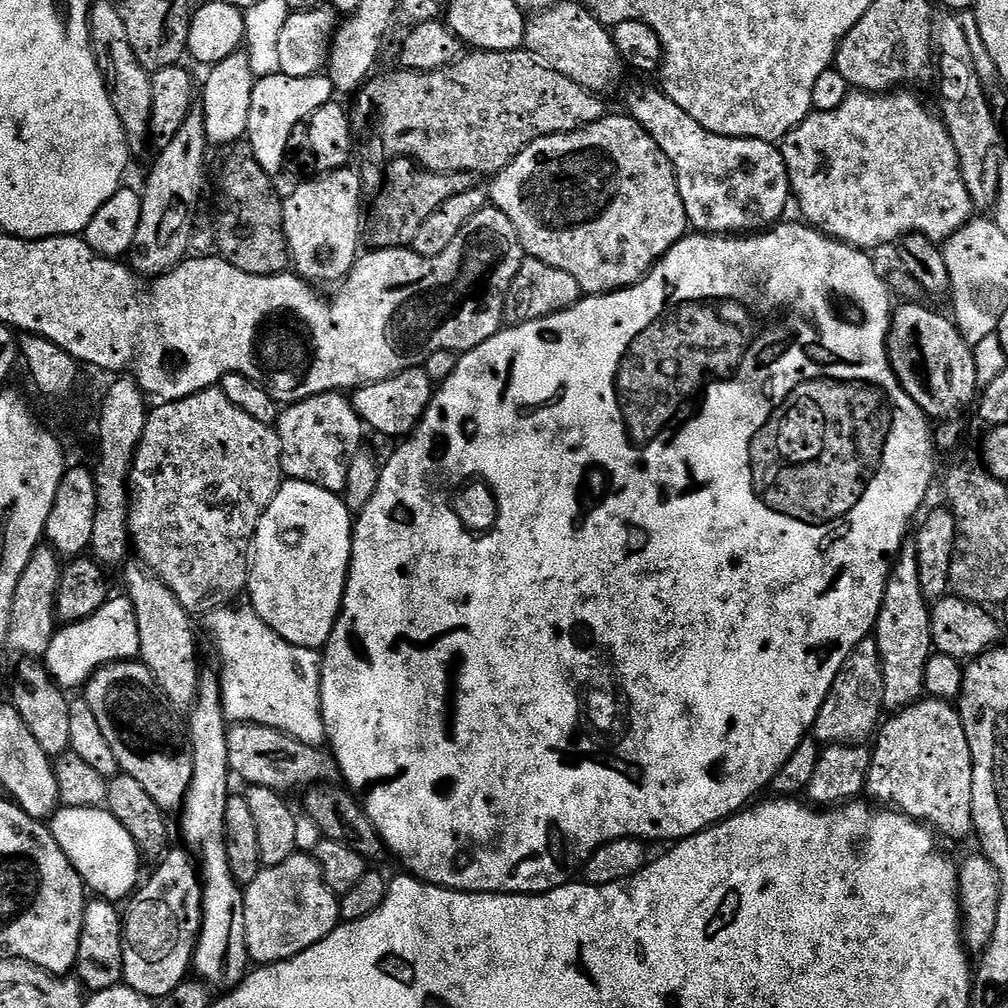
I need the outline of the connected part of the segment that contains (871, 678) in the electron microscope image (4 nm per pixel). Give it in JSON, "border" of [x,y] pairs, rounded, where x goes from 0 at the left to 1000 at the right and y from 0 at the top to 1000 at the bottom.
{"border":[[[858,632],[844,647],[835,665],[812,704],[808,730],[817,738],[856,737],[870,725],[873,708],[877,706],[877,682],[875,681],[874,653],[868,632]]]}

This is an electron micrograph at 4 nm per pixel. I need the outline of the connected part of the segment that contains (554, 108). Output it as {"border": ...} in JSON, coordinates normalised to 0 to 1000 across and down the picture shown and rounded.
{"border":[[[468,50],[457,55],[452,63],[444,67],[436,67],[430,71],[411,71],[408,69],[392,69],[385,71],[382,75],[374,74],[366,78],[360,84],[359,94],[369,102],[369,107],[373,110],[373,131],[377,134],[377,147],[382,151],[382,156],[392,157],[394,155],[404,155],[413,160],[418,167],[428,171],[468,171],[474,177],[487,177],[493,171],[497,171],[519,147],[526,145],[534,137],[539,135],[553,135],[559,131],[572,131],[574,127],[585,125],[589,121],[599,118],[601,108],[599,108],[598,94],[586,91],[584,87],[573,85],[562,73],[554,73],[554,69],[546,69],[536,63],[527,52],[515,50],[512,52],[485,52]]]}

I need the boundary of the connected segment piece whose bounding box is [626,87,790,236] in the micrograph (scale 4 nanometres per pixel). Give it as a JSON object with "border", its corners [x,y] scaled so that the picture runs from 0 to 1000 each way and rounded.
{"border":[[[654,86],[629,88],[623,95],[621,111],[647,134],[657,153],[665,157],[673,177],[673,192],[677,192],[677,204],[681,204],[681,216],[691,231],[711,234],[749,232],[779,217],[778,209],[782,202],[784,206],[784,184],[777,150],[769,142],[705,134],[692,125],[692,121],[688,121],[677,105],[669,105],[666,97],[659,94]]]}

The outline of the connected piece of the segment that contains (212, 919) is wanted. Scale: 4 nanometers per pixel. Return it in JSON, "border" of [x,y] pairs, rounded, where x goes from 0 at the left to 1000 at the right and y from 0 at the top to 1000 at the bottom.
{"border":[[[203,662],[196,673],[194,697],[188,703],[185,721],[190,735],[192,768],[178,803],[179,825],[183,828],[182,840],[196,858],[202,883],[202,910],[198,916],[198,930],[194,932],[192,964],[201,975],[211,981],[229,982],[242,973],[248,963],[244,938],[244,903],[242,881],[232,871],[224,847],[224,796],[228,789],[226,774],[226,723],[228,715],[222,709],[218,668],[213,662]]]}

